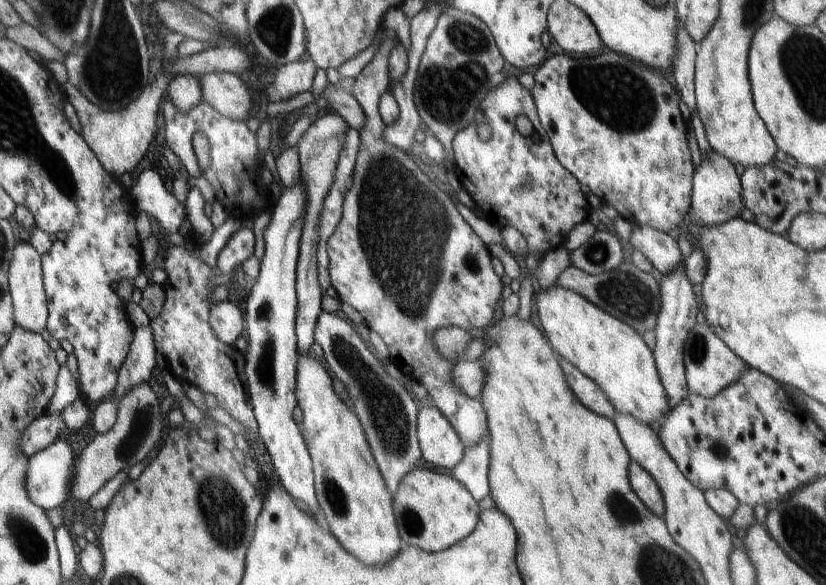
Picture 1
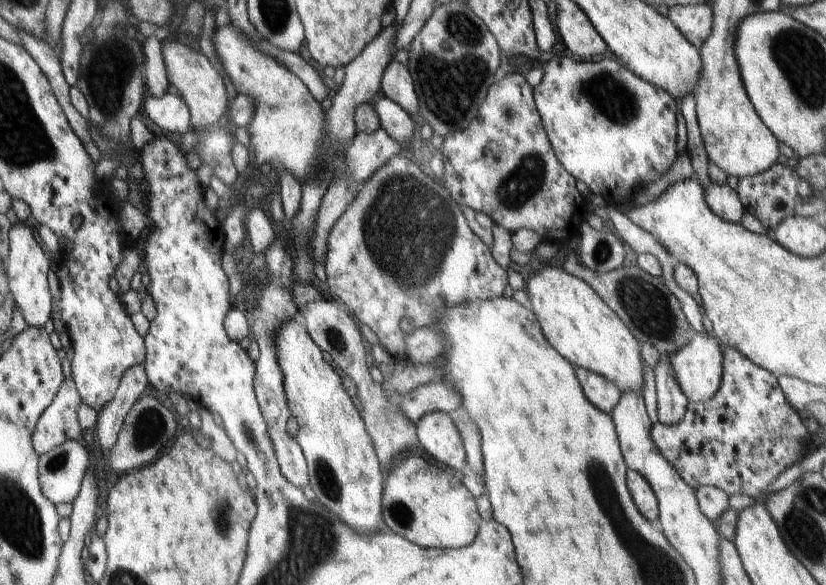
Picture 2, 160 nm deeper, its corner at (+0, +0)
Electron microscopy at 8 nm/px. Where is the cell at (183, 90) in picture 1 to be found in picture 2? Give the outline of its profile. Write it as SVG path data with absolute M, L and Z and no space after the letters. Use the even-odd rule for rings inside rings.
M148 91L143 95L143 110L155 126L160 126L172 134L186 134L191 130L191 116L185 101L175 91L168 92L159 99L150 98Z

